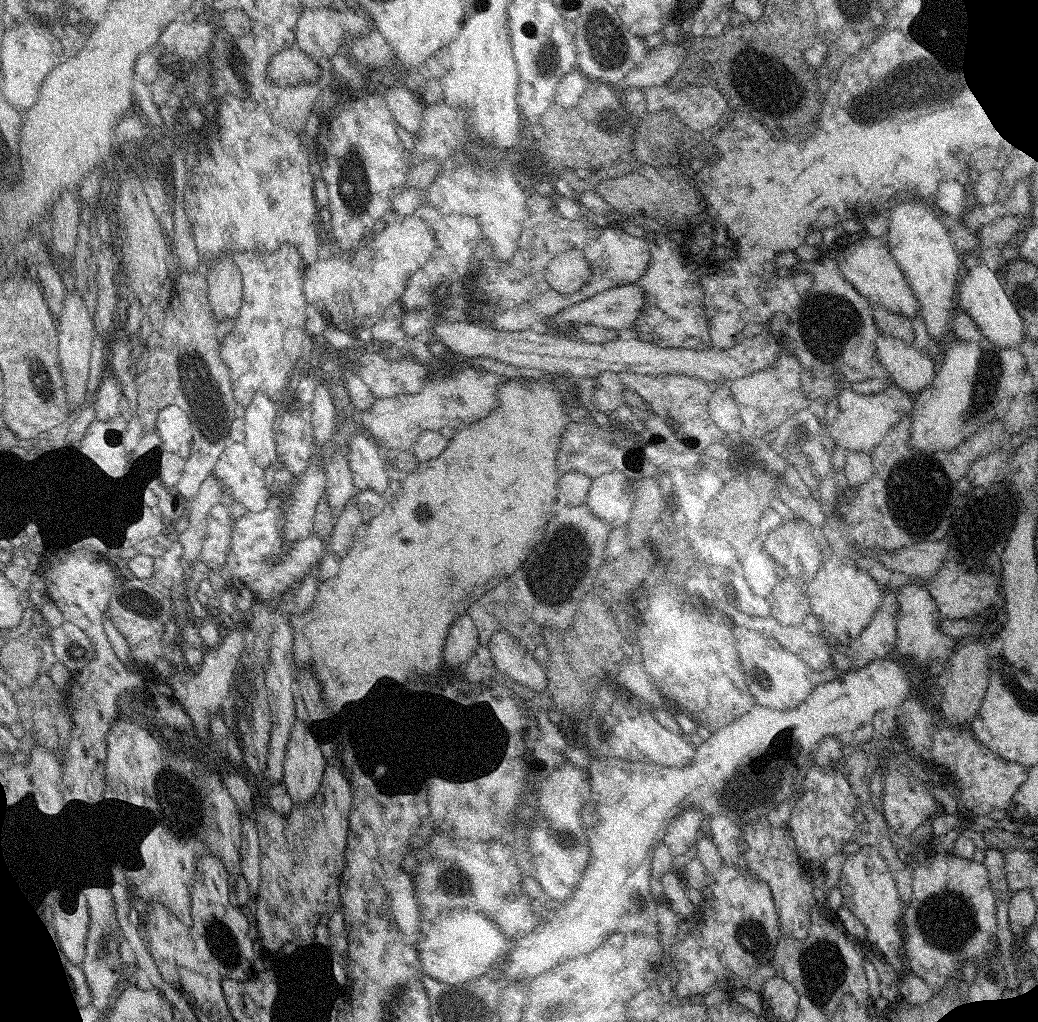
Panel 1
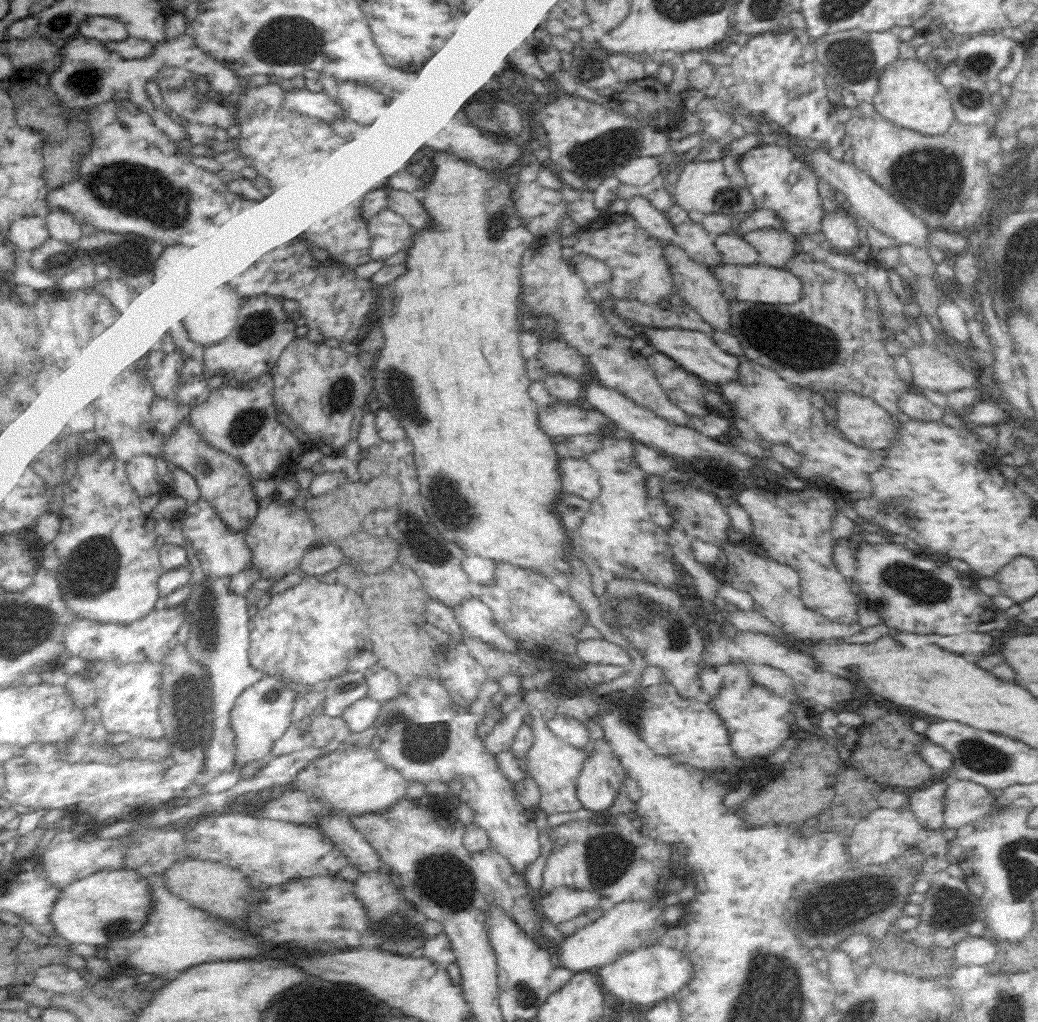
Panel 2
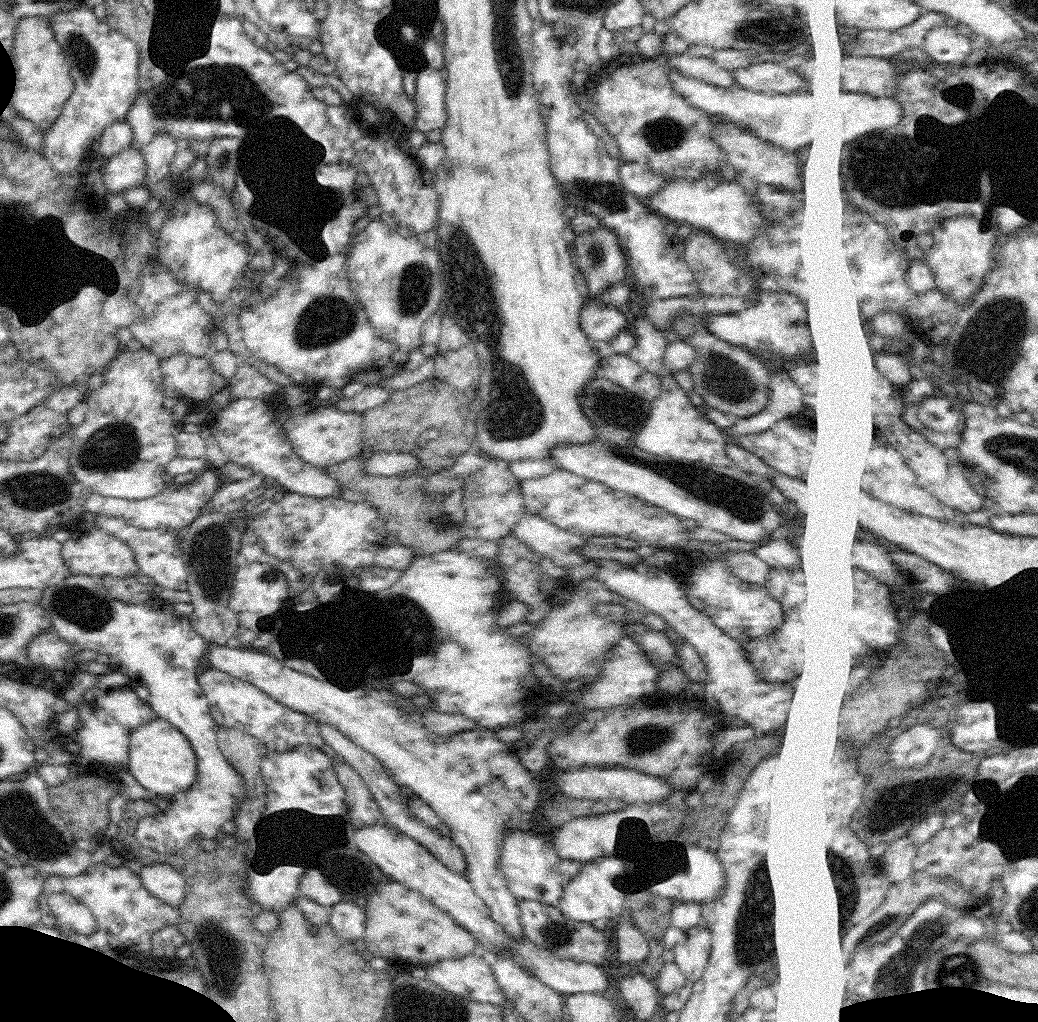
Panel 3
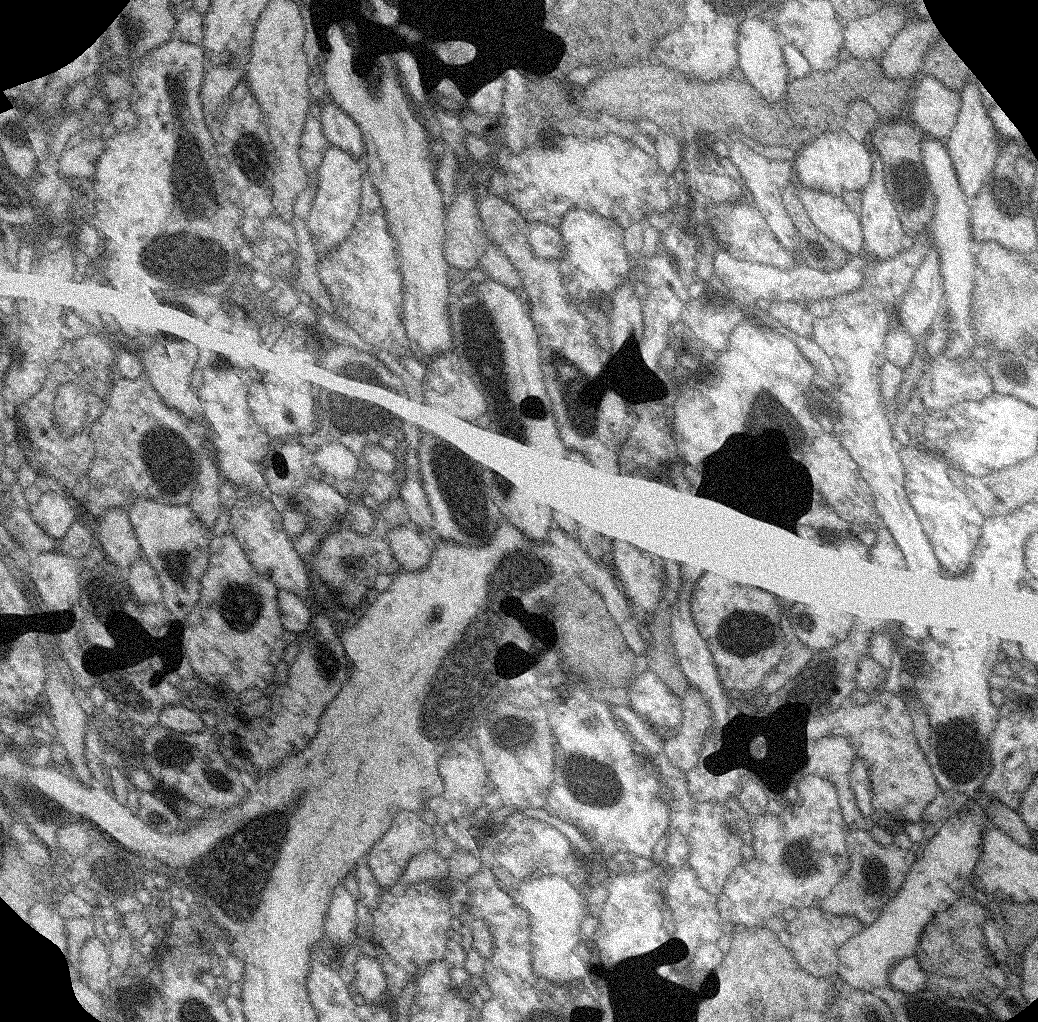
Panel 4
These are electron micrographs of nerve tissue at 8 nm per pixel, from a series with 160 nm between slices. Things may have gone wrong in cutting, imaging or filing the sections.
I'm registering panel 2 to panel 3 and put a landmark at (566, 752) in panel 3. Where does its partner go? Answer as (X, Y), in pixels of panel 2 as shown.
(550, 876)

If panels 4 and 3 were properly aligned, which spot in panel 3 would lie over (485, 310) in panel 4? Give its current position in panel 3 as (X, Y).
(730, 504)

